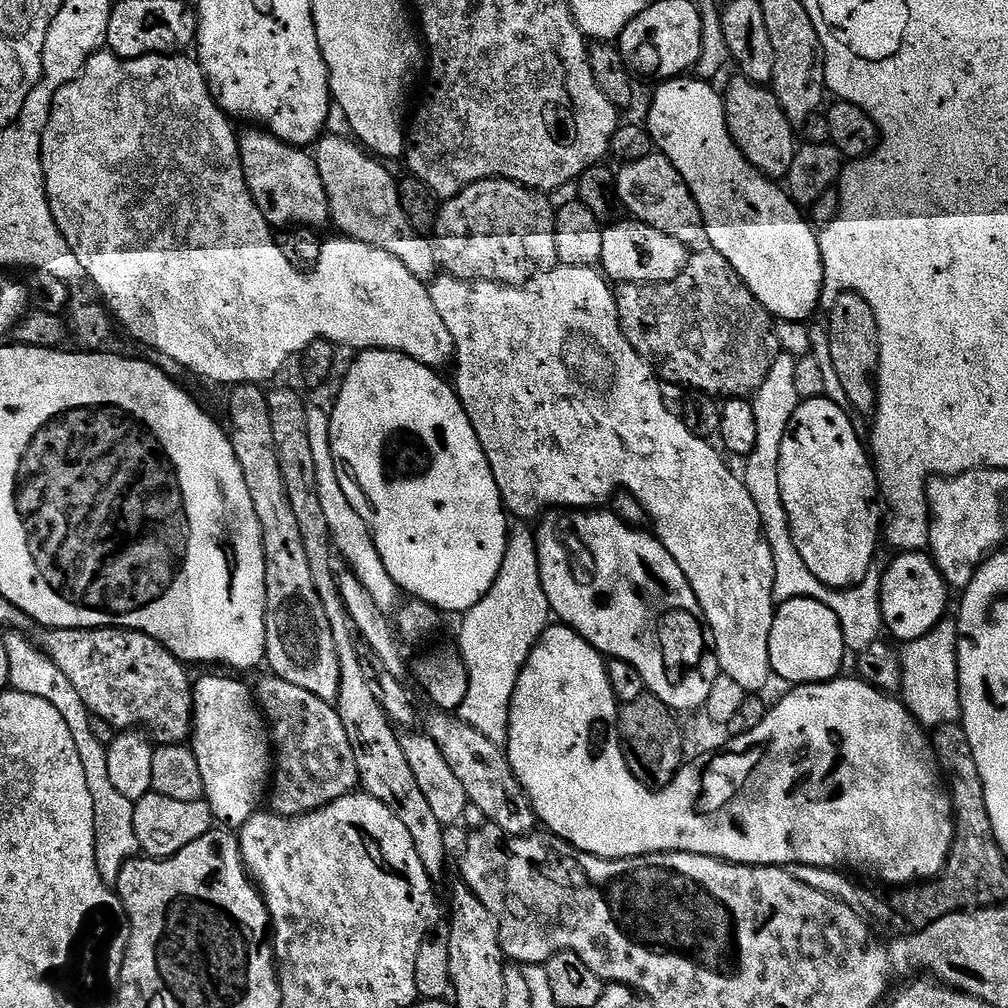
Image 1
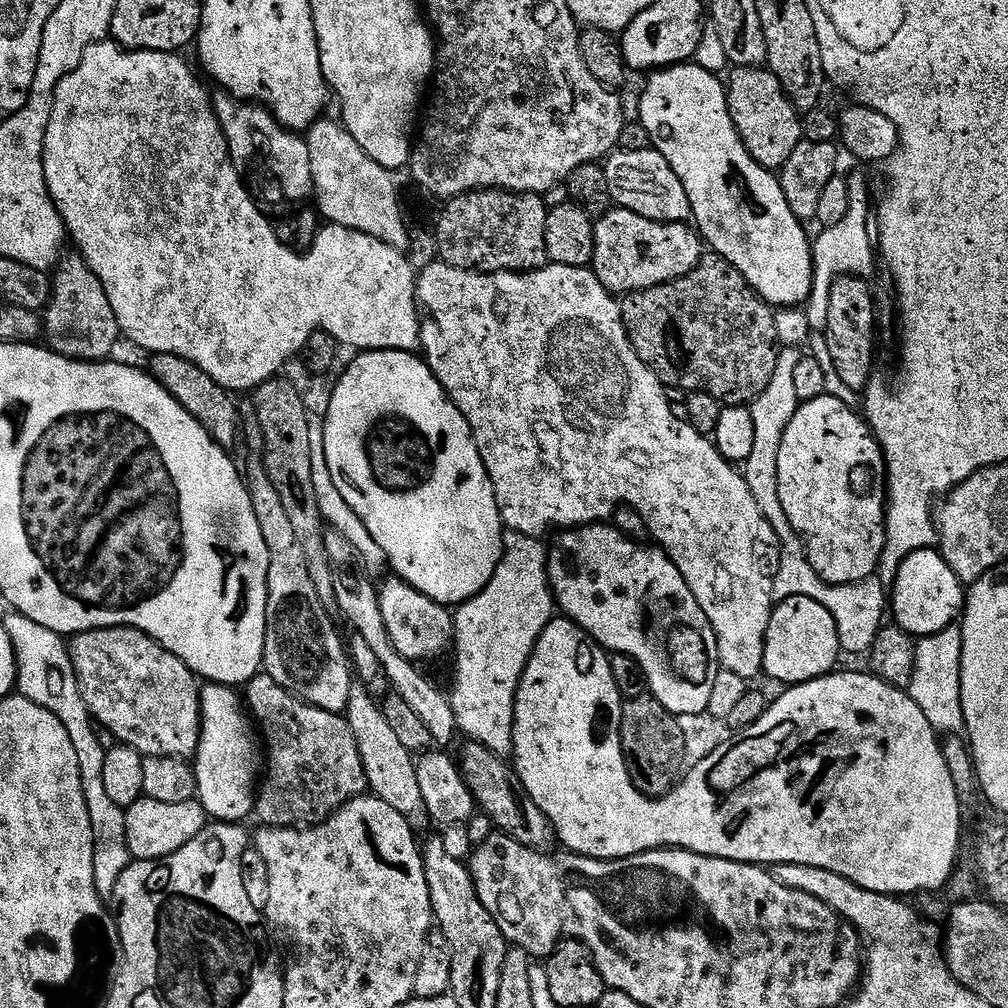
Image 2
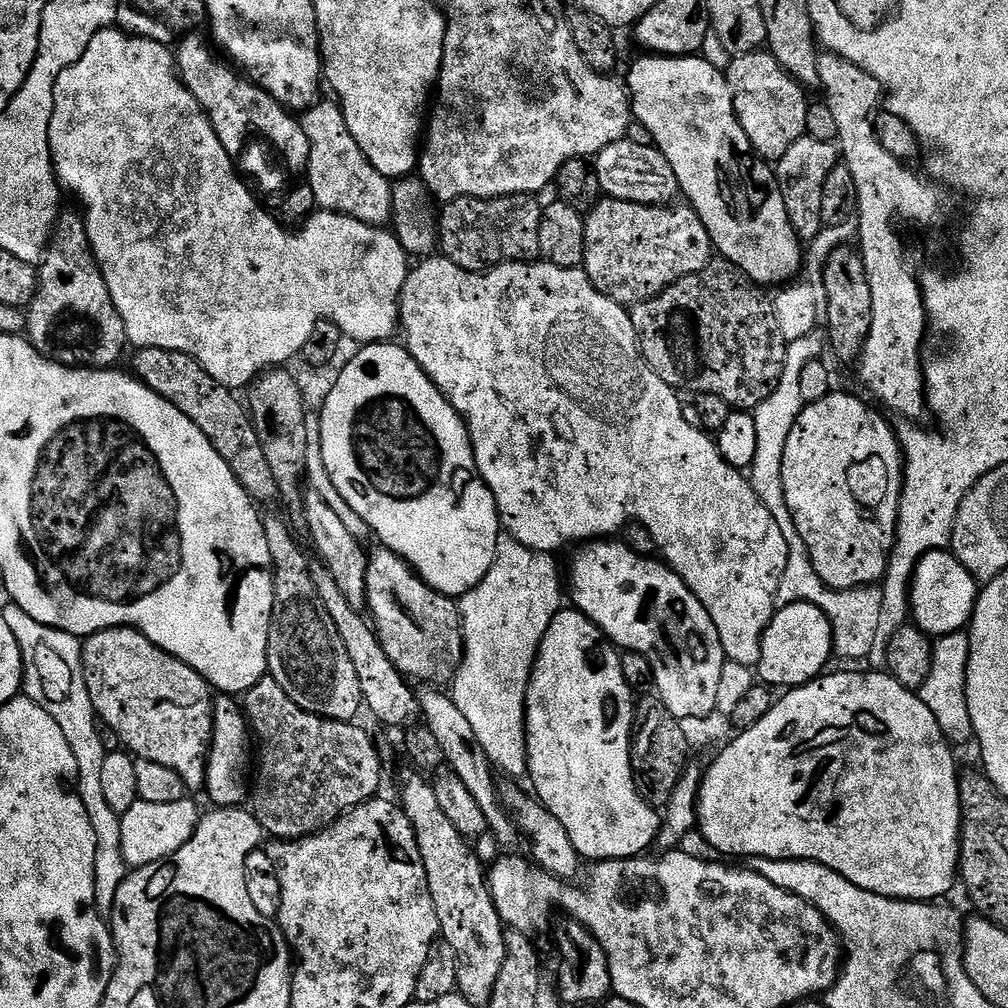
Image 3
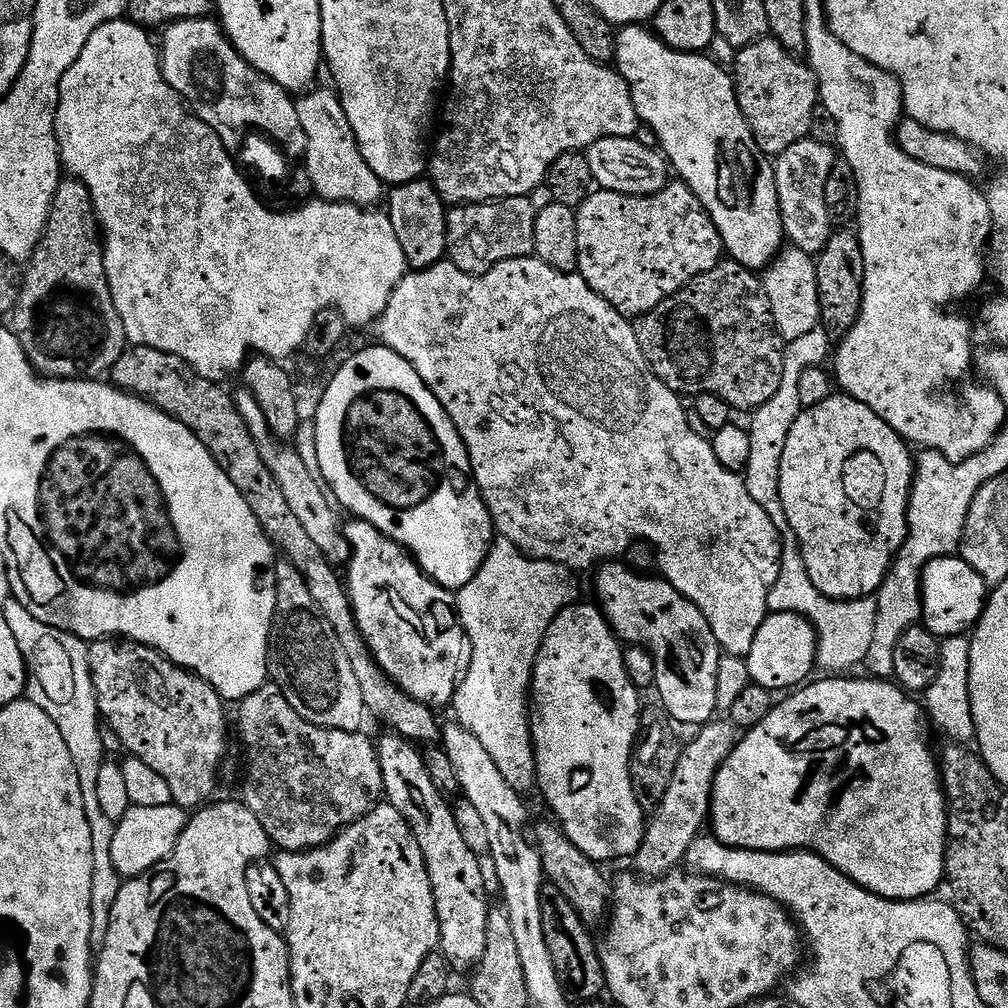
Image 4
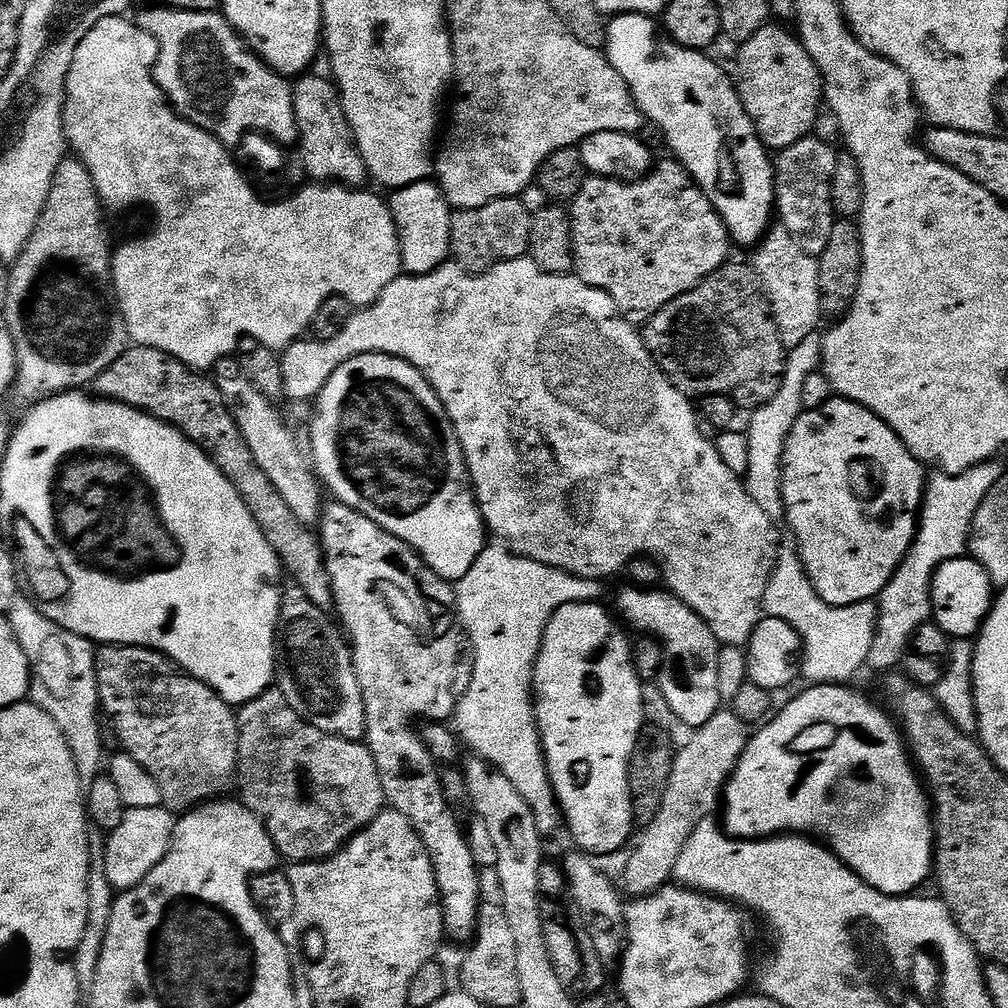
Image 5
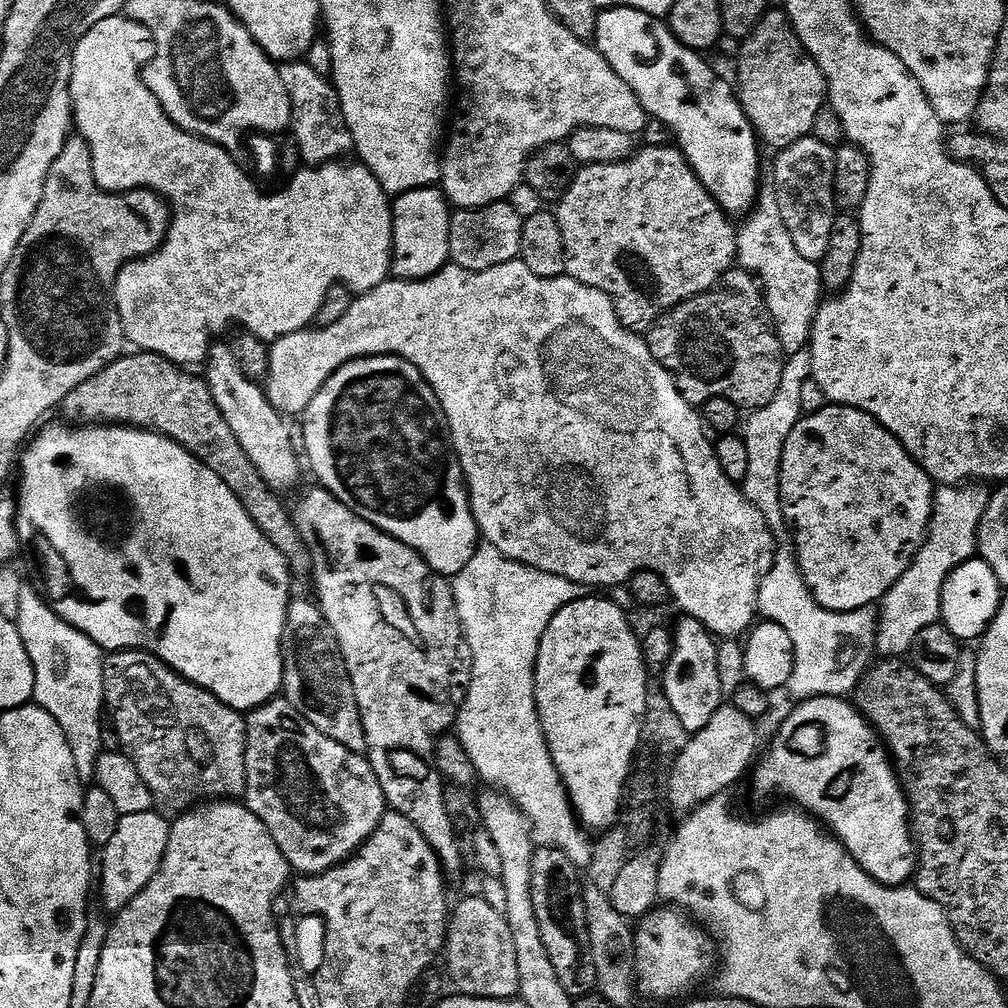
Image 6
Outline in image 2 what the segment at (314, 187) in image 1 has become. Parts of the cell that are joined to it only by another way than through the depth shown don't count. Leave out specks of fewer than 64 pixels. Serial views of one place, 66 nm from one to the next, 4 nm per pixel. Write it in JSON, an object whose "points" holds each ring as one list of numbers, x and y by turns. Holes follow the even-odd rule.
{"points":[[220,94,220,97,218,95,215,97,214,107,224,136,228,140,228,149,233,160,237,162,252,160,256,156,256,148,261,148,264,151,264,160,268,163,268,168,286,199,306,200,302,202,313,199,314,170,310,170,310,146,301,133,284,128,262,104,245,102,227,94]]}

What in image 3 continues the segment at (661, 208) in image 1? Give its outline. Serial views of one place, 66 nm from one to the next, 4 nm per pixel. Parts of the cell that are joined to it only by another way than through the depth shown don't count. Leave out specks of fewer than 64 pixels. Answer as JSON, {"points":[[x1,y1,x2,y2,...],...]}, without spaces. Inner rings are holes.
{"points":[[627,138,619,140,603,148,594,157,594,167,601,193,613,200,668,206,681,195,678,178,674,178,670,162,666,162,666,158,655,146,638,146]]}

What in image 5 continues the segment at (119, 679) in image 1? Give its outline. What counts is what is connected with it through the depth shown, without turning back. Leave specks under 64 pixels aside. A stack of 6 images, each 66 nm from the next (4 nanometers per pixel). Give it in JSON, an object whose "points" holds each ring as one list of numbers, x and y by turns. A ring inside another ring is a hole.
{"points":[[131,646,101,647,96,653,96,681,100,691,100,707,114,726,121,749,134,758,146,774,151,774,158,786,162,786,163,807,169,812,190,812,213,798,223,797,231,784,233,787,238,776,237,713,233,705,226,703,210,686,174,670,161,653,153,652,151,648]]}

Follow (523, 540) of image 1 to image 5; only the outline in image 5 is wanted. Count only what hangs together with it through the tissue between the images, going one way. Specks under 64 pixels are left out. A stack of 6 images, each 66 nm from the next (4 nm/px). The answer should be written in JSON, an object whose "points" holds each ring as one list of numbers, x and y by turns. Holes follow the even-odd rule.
{"points":[[499,542,485,543,482,554,478,554,474,566,470,566,468,573,455,585,456,605,460,607,460,622,463,631,466,633,469,641,473,640,473,642,476,643,476,677,469,682,468,689,466,689,465,692,463,689,462,695,459,697,454,713,454,721,456,720,457,724,455,724,455,727,458,729,463,743,467,745,467,747,469,744,469,746,476,751,473,753,475,753,479,759,485,760,487,764,492,765,493,768,497,768,502,774,506,774,506,778,510,778,510,783,513,784,514,790,518,790,518,794,522,794,522,798,526,798,526,806,530,806,530,810,534,814,534,822,542,834,548,834,548,832,554,831,556,827,561,827,562,813,560,811,560,805,556,803,556,792,553,790,552,783,548,777,548,767,544,761,544,748,540,744,540,731,536,725,536,710,532,699,532,672,536,668,536,659,540,653,544,631,548,623,552,621,552,615,562,606,573,604,579,600,587,600,589,602,603,601,605,599,603,597,604,587,605,585,601,583,601,581,587,580,581,576,570,574,561,568,555,568,549,564,543,564,542,562,534,562,525,556,518,556,515,552,510,551,506,545]]}

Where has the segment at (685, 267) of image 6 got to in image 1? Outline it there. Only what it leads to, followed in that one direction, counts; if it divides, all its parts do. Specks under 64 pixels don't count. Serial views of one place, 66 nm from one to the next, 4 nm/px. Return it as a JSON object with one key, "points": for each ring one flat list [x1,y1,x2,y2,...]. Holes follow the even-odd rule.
{"points":[[617,219,604,228,599,263,603,275,617,285,665,284,678,278,678,274,682,274,688,265,689,245,670,234,662,234,662,230,654,230,654,226,646,226,638,219,624,219]]}

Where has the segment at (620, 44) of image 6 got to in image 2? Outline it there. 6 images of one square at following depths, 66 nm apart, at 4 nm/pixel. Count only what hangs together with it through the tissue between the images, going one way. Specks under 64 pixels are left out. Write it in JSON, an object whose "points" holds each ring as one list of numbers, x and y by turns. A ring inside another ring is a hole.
{"points":[[696,62,673,64,671,68,661,68,653,71,649,76,652,77,645,82,644,93,640,96,640,115,638,115,638,121,646,128,648,135,652,139,651,147,655,148,657,152,660,152,662,158,666,158,666,162,670,162,674,174,678,174,678,178,682,178,682,186,686,186,686,198,690,198,692,220,705,245,715,255,721,256,723,260,729,260,744,275,748,285,767,304,773,305,777,309,807,305,810,294,812,293,812,283,814,282,814,266,812,265,813,241,810,239,810,236,808,240,808,232,804,229,807,227,796,217,794,210,790,210,790,202,786,202,786,194,782,194,779,175,773,169,763,168,758,162,754,162,754,158,750,158,750,150,746,150,746,146,742,142,742,138,730,118,725,81,723,79,719,80,714,73,707,72,704,68,699,68]]}

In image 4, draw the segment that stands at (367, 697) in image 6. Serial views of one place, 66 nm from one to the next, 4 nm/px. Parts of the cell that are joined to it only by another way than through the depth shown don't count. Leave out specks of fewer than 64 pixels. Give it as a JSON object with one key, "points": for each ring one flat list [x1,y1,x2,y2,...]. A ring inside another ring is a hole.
{"points":[[355,518,349,521,343,525,344,536,352,547,352,559,346,565,346,587,372,657,399,688,418,702,433,710,447,704,449,707,462,679,466,649,456,596,431,580,402,545,370,526,370,522],[384,735,388,736,378,740,384,796,387,803,392,804,394,810,402,814,402,818,406,818,422,850,426,870,430,874,430,886,434,890,434,906,440,923,439,951,444,953,449,965,457,973,467,973,475,969,486,954,490,897,482,882,480,857,474,854,474,850,470,850,470,846,466,846,462,833,458,831,453,805,438,790,438,786,434,786,430,770,426,770,421,749,402,736]]}

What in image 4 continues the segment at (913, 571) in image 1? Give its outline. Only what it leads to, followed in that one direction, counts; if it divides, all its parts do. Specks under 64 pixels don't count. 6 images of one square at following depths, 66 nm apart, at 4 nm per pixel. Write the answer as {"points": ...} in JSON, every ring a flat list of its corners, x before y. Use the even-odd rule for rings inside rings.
{"points":[[959,556,935,559,923,570,922,623,931,633,945,640,951,636,965,635,975,627,987,604,988,585,969,563]]}

